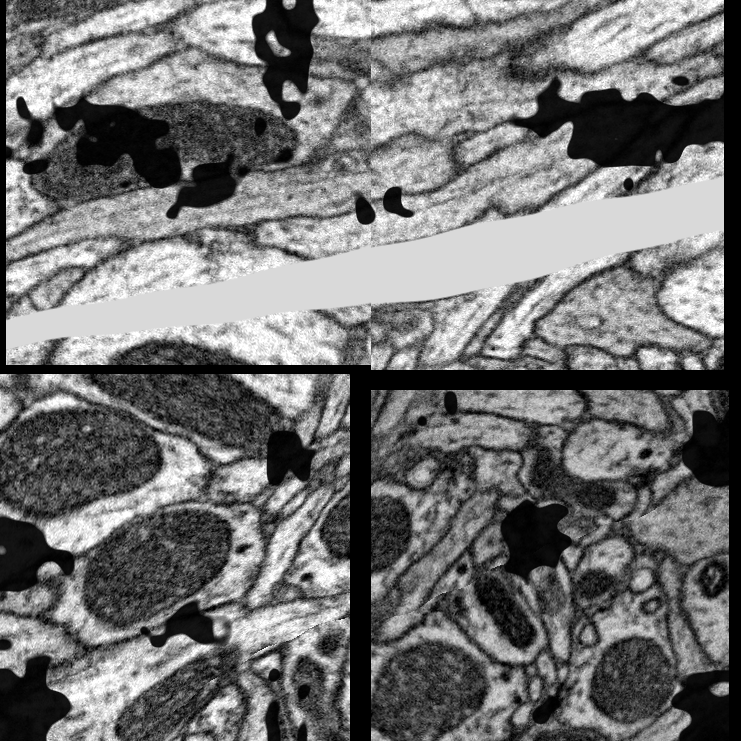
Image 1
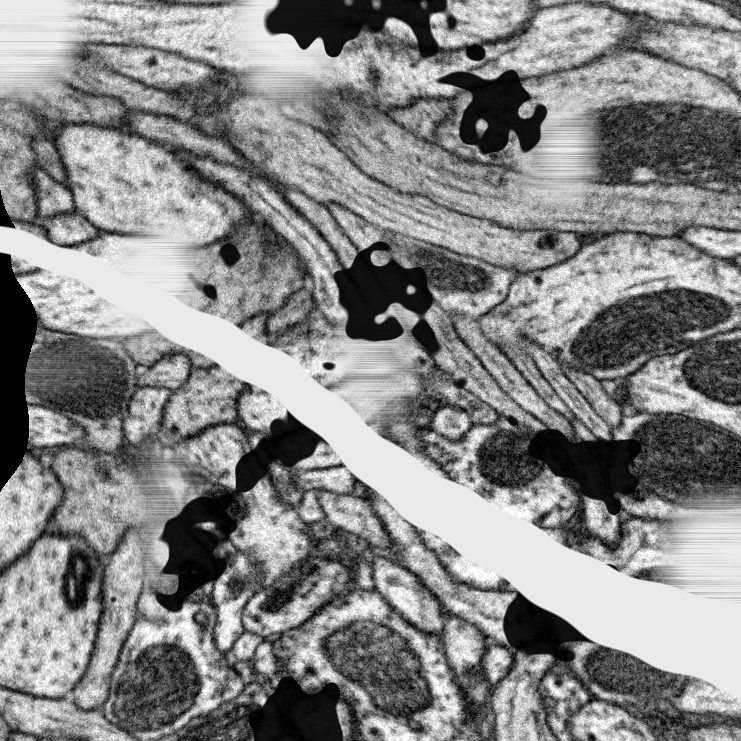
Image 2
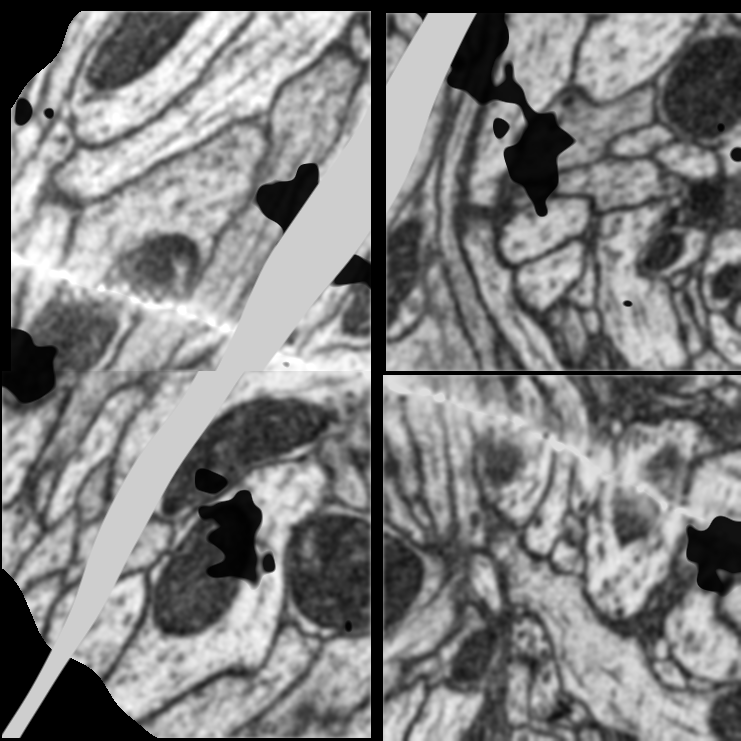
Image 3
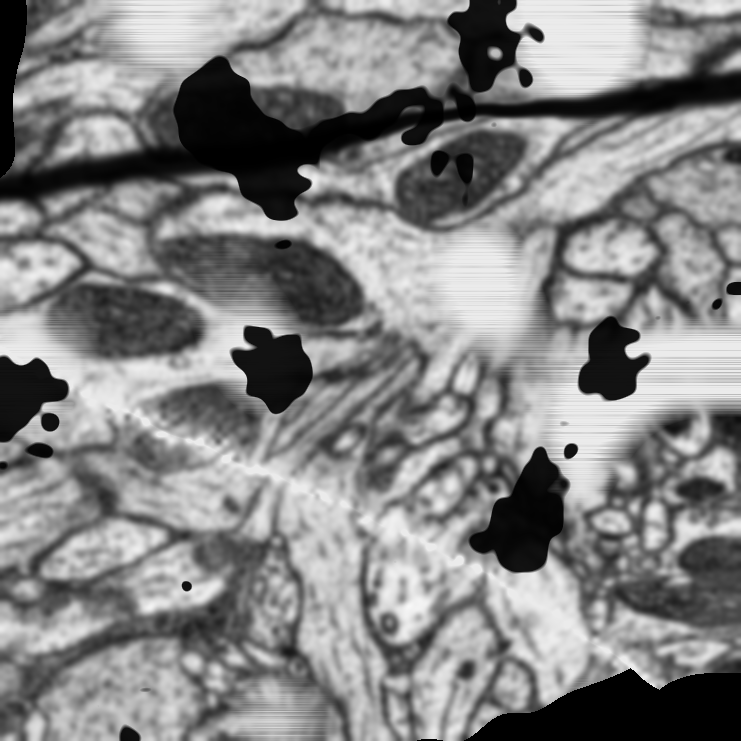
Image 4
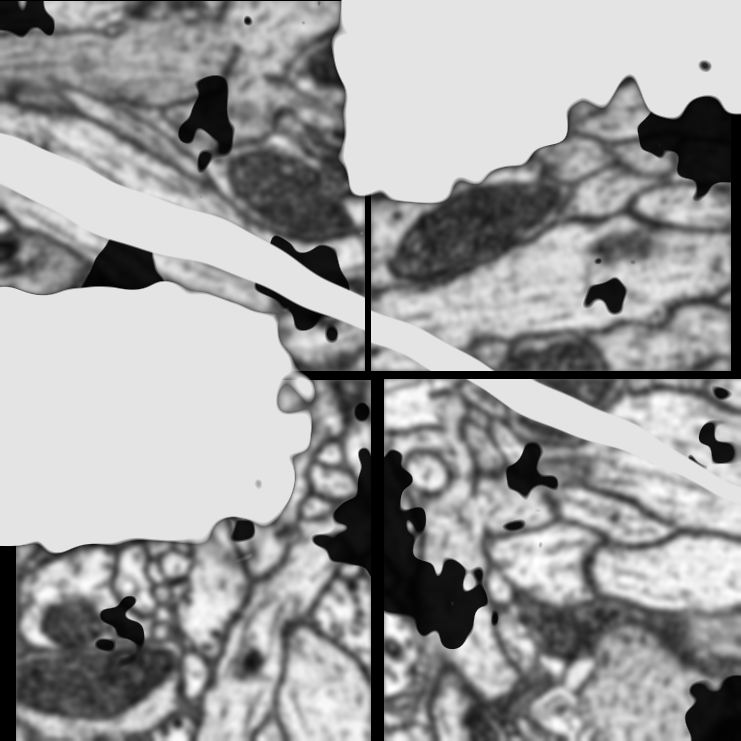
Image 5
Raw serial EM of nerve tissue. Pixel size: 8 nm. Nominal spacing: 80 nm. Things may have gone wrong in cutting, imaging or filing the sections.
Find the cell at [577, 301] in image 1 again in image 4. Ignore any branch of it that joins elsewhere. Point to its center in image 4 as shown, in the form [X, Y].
[719, 197]

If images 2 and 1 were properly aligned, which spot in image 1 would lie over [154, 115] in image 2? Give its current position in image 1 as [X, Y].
[680, 93]

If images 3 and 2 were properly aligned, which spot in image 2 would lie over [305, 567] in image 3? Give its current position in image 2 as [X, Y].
[709, 440]

